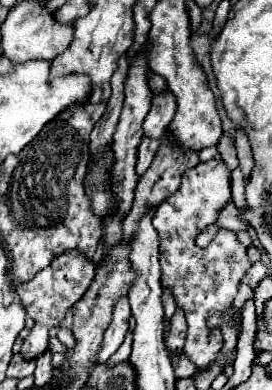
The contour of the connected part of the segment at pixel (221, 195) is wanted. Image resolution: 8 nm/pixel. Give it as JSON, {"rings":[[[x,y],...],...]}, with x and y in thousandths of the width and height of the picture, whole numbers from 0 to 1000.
{"rings":[[[783,405],[688,436],[665,456],[658,487],[607,518],[592,518],[563,554],[563,579],[588,618],[592,728],[632,746],[651,790],[680,800],[695,846],[673,903],[724,944],[768,938],[820,892],[813,846],[761,841],[768,805],[813,805],[835,795],[835,785],[857,779],[857,749],[871,759],[879,728],[901,697],[923,687],[908,636],[871,615],[871,600],[857,590],[813,585],[790,615],[754,636],[717,623],[739,590],[798,569],[805,544],[835,528],[842,513],[849,513],[849,441],[820,410]]]}

